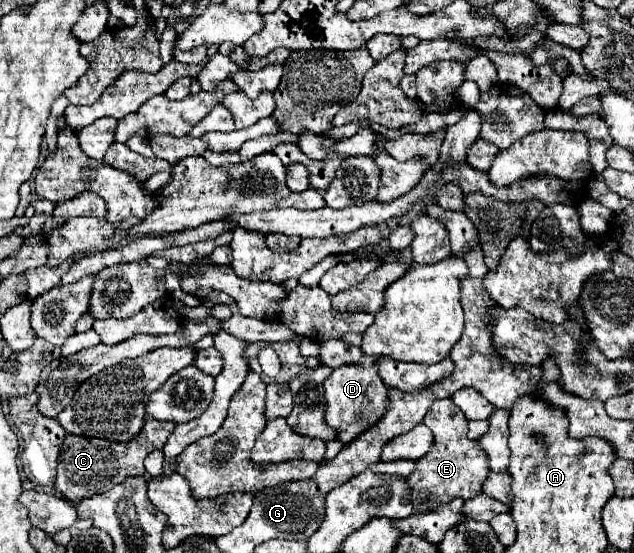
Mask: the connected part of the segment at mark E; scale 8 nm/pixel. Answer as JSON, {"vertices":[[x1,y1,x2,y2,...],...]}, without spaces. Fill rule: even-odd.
{"vertices":[[439,399,431,405,423,423,433,431,435,441,425,457,417,461,417,469,407,477,413,489,413,509,415,513,431,511,441,503,449,503,455,497,471,499,481,493,481,483,489,475,487,455,477,441,467,439,467,419,453,405,451,399]]}

